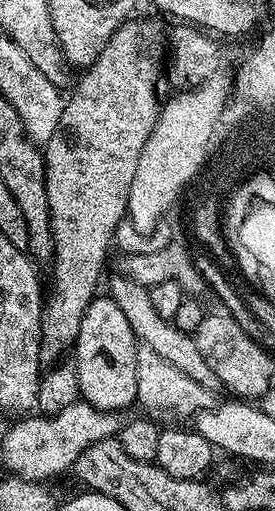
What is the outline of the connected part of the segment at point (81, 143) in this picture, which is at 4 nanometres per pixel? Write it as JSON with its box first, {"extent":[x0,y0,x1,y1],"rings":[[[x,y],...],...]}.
{"extent":[41,18,163,366],"rings":[[[130,18],[111,34],[111,42],[103,46],[103,54],[95,58],[95,62],[89,68],[80,73],[81,81],[68,93],[64,101],[59,126],[55,134],[43,146],[43,155],[45,158],[45,181],[47,182],[47,206],[51,210],[51,234],[53,235],[53,258],[51,267],[53,267],[53,293],[48,293],[47,303],[41,310],[41,363],[45,366],[53,366],[62,359],[65,351],[72,349],[77,342],[79,326],[83,322],[83,314],[87,314],[87,306],[98,295],[97,283],[101,280],[101,271],[105,268],[105,259],[109,256],[110,250],[114,247],[114,236],[116,228],[126,219],[129,207],[127,198],[131,190],[131,181],[135,178],[135,166],[139,166],[139,154],[151,134],[151,130],[157,121],[157,115],[161,112],[161,104],[157,100],[157,83],[163,80],[163,32],[161,36],[161,24],[157,20],[137,20]]]}

